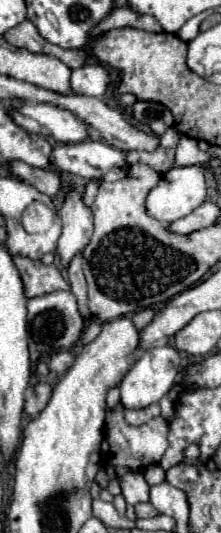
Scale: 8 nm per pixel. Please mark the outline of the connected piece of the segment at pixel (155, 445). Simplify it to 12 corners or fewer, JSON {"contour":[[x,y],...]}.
{"contour":[[122,405],[106,415],[102,459],[144,471],[168,447],[168,421],[124,421]]}

